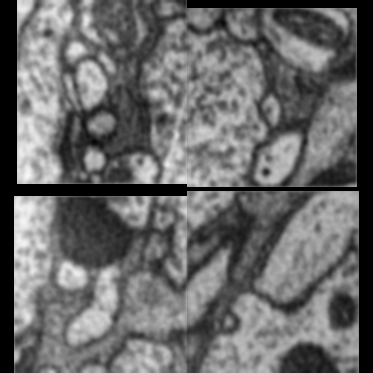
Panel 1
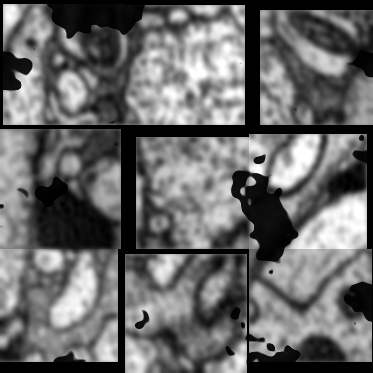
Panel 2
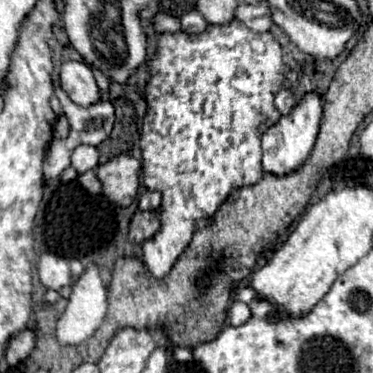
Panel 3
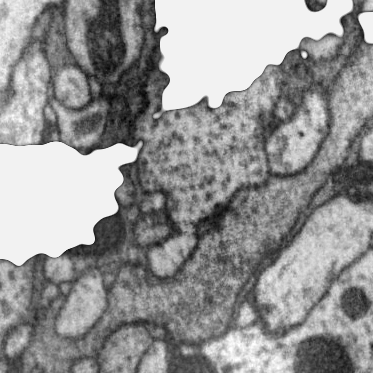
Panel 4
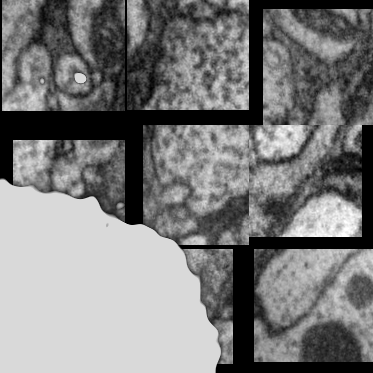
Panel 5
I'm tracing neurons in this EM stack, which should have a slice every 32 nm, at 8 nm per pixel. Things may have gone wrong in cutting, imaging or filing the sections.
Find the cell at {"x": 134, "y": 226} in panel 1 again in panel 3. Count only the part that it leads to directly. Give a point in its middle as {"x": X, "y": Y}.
{"x": 122, "y": 174}

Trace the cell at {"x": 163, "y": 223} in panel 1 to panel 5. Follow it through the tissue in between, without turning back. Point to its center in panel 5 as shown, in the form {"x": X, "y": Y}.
{"x": 177, "y": 194}

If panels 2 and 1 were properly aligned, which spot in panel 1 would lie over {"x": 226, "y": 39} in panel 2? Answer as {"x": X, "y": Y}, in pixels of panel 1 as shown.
{"x": 217, "y": 50}

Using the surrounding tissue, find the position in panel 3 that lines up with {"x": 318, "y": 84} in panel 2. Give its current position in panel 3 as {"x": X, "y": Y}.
{"x": 309, "y": 67}

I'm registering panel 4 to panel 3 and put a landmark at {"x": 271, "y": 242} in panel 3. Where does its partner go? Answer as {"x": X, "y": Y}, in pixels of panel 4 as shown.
{"x": 276, "y": 240}

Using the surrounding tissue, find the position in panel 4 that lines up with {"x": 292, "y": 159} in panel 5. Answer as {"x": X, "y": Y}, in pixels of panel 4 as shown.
{"x": 303, "y": 171}

